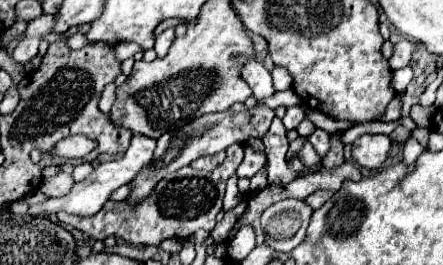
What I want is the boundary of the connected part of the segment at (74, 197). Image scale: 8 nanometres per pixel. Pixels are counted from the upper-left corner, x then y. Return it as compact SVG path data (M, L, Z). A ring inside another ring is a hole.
M134 135L132 141L130 141L128 151L124 153L122 159L118 159L118 161L108 161L108 163L100 163L100 165L94 169L94 173L92 173L86 181L76 183L68 195L58 197L58 199L48 199L48 201L44 201L44 203L40 203L40 205L32 205L32 207L30 207L30 215L50 215L50 213L66 211L66 213L86 215L86 217L88 217L88 215L98 213L100 207L108 201L108 197L110 197L112 191L116 191L120 185L130 183L130 181L136 177L136 173L138 173L146 163L152 161L154 147L156 147L156 141L154 141L154 139L148 139L148 137L144 137L144 135Z

